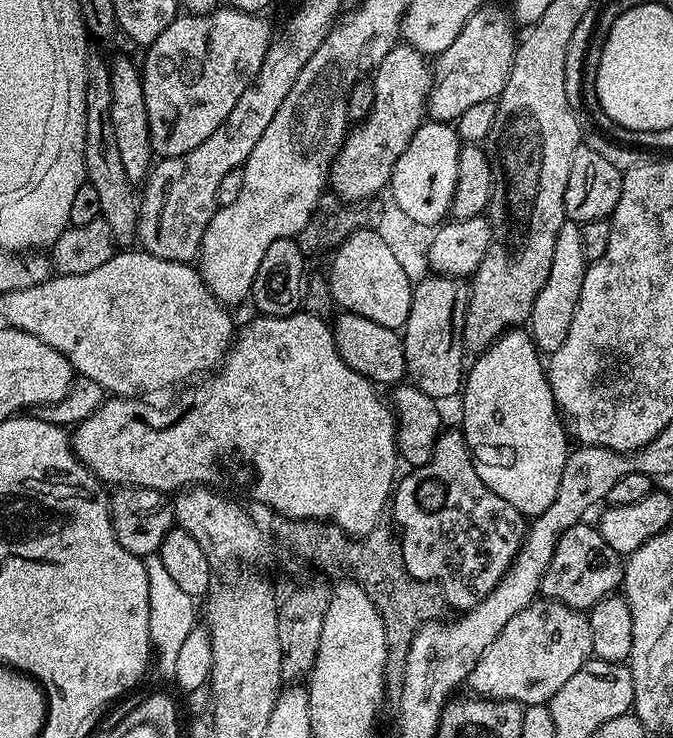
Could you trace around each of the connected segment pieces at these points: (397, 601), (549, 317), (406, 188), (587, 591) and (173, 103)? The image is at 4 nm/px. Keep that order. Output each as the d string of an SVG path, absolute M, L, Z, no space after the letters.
M382 526L374 527L360 542L364 548L352 548L352 564L356 564L356 571L351 575L366 590L366 594L370 594L378 614L382 614L384 619L388 643L386 692L389 697L396 698L404 685L404 663L410 642L422 625L437 619L441 615L440 611L445 611L444 592L439 584L431 580L419 580L408 573L400 553L399 539L393 533L391 536Z
M566 222L558 230L558 238L554 242L554 258L550 262L550 274L534 302L530 317L530 335L541 353L554 353L558 346L562 346L562 342L566 342L566 334L570 334L570 322L578 306L585 267L580 225Z
M429 119L410 138L394 162L390 181L391 203L407 217L425 226L439 226L449 219L454 186L458 186L458 158L462 141L451 123Z
M581 522L570 526L570 530L566 530L562 534L562 538L554 550L554 558L540 583L539 595L549 600L557 600L558 603L571 608L590 610L602 598L613 595L623 583L624 560L621 553L616 552L614 546L610 546L610 542L606 542L606 538L602 538L599 527L592 525L591 528L588 522Z
M220 6L214 12L203 14L180 14L170 22L170 26L166 26L166 30L162 30L162 34L158 34L154 43L147 45L145 52L148 53L144 56L144 64L142 60L142 75L146 94L146 118L150 122L150 142L152 151L157 157L167 158L186 154L193 146L202 146L202 142L206 142L206 138L210 138L210 134L214 134L214 130L218 130L218 126L222 126L222 122L228 117L230 110L234 110L234 102L238 102L238 98L242 98L242 94L254 82L254 78L262 66L262 60L266 58L266 52L273 42L274 28L272 32L271 26L263 20L264 18L260 14L240 12L237 8L227 6Z

